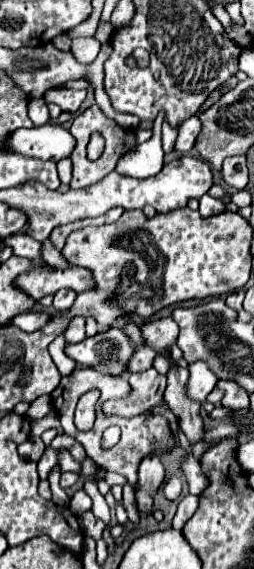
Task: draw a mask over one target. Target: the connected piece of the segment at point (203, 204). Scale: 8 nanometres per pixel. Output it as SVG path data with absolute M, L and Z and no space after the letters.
M202 195L200 197L200 207L198 207L198 213L202 217L210 217L210 215L216 215L216 213L222 213L224 211L224 203L220 199L214 199L210 195Z

